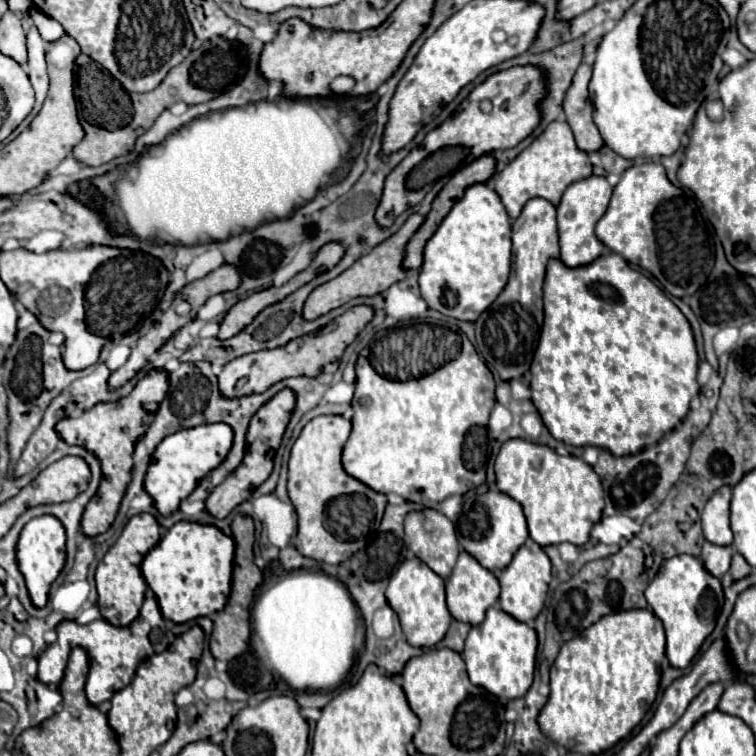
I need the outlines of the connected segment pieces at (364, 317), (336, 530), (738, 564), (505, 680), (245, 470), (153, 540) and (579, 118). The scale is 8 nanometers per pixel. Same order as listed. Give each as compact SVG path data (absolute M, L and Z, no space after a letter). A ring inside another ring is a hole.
M353 306L343 316L335 318L331 324L321 328L319 332L311 332L303 338L291 340L287 346L275 348L275 350L253 352L249 356L241 356L227 362L217 378L221 396L243 398L251 394L261 394L285 378L293 378L293 376L315 378L323 372L335 372L339 368L339 358L343 356L345 348L357 338L357 334L365 328L365 324L371 318L373 318L373 310L369 306Z
M335 414L317 416L303 426L289 456L287 490L299 516L295 548L303 556L323 560L327 564L349 560L349 556L363 548L369 534L377 530L377 524L381 524L381 514L375 510L385 510L387 504L385 494L371 490L367 484L343 470L341 448L347 442L349 432L351 420ZM361 506L373 506L373 510Z
M735 552L735 554L733 554L733 560L731 560L731 568L729 568L729 572L725 574L725 578L723 578L723 584L727 586L727 582L741 580L741 578L745 578L749 572L751 572L751 566L747 564L747 560L745 560L739 552Z
M493 606L487 610L485 620L469 630L463 660L467 664L467 674L473 684L483 686L487 692L493 692L495 696L513 700L521 698L533 682L535 652L537 652L535 628L515 620L499 606Z
M289 388L277 392L269 402L265 402L257 412L255 416L251 418L249 422L249 430L247 430L247 452L245 452L245 458L241 460L241 464L225 478L223 484L219 484L207 498L205 502L205 510L215 516L215 518L225 518L235 506L239 506L241 502L245 502L251 492L263 484L271 470L273 470L273 456L275 456L275 450L279 448L279 442L281 442L281 436L285 432L285 426L289 422L289 416L291 416L291 410L293 410L293 392L289 392Z
M137 514L127 522L119 540L109 548L105 558L99 562L95 572L95 584L99 594L97 604L101 608L101 616L113 626L129 626L139 616L145 590L147 590L145 578L141 576L141 560L157 542L159 542L157 520L149 514Z
M583 62L577 68L573 82L563 100L563 112L575 134L575 142L585 152L593 152L603 146L599 130L593 122L593 104L587 92L589 80L591 80L591 66Z

